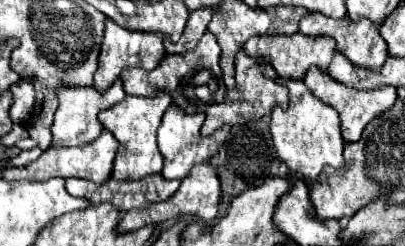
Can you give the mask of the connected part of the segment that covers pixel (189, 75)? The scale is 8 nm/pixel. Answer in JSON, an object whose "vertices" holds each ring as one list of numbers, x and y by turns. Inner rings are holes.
{"vertices":[[207,31,193,51,183,55,167,55,161,59,161,65,149,73,145,73,143,69,125,69,125,73,121,73,123,91,127,95,145,95,145,97,163,91,171,95,171,105,183,109,185,113,205,113,211,105,221,103,221,99,227,93,221,81,219,55,221,49,215,37]]}

